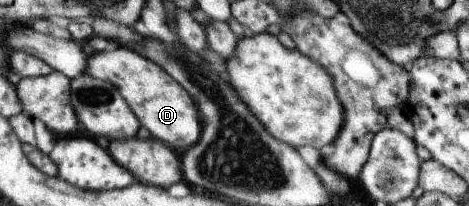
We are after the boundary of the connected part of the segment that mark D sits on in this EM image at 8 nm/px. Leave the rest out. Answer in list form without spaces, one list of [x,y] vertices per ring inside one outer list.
[[[127,46],[114,51],[95,52],[90,56],[87,74],[115,85],[134,110],[151,137],[171,145],[173,149],[189,149],[201,139],[199,109],[193,97],[161,66]]]

